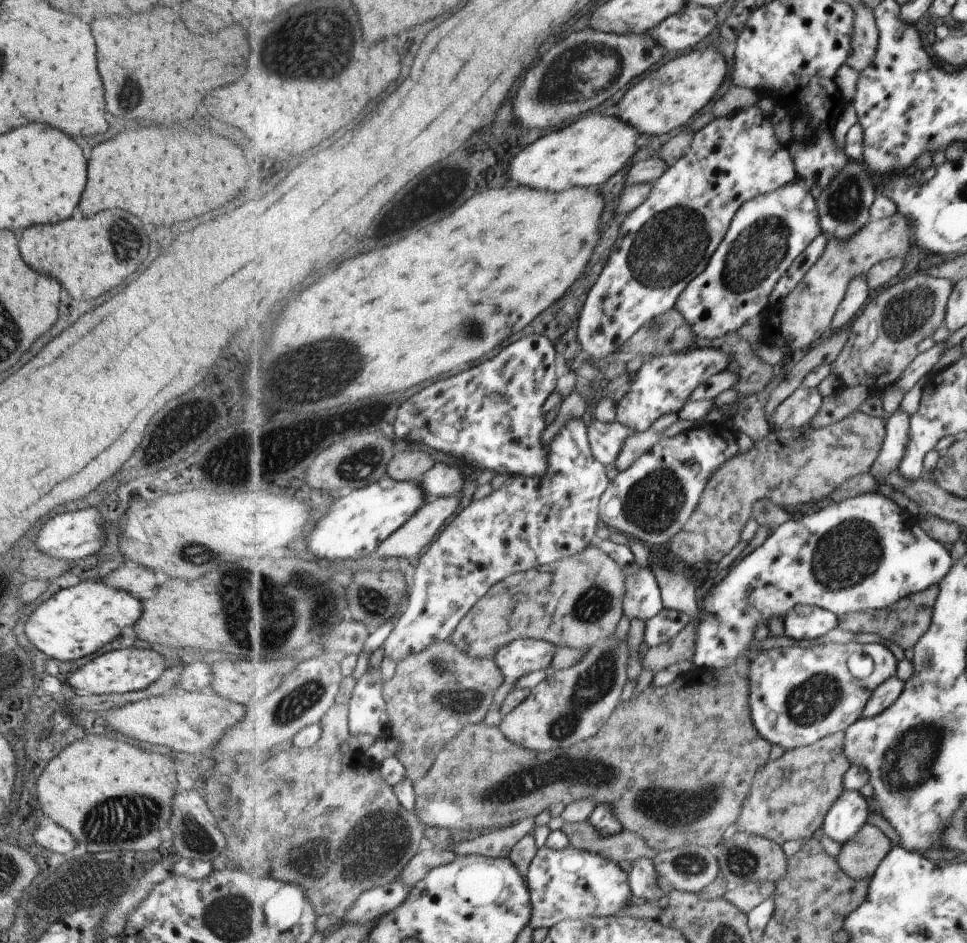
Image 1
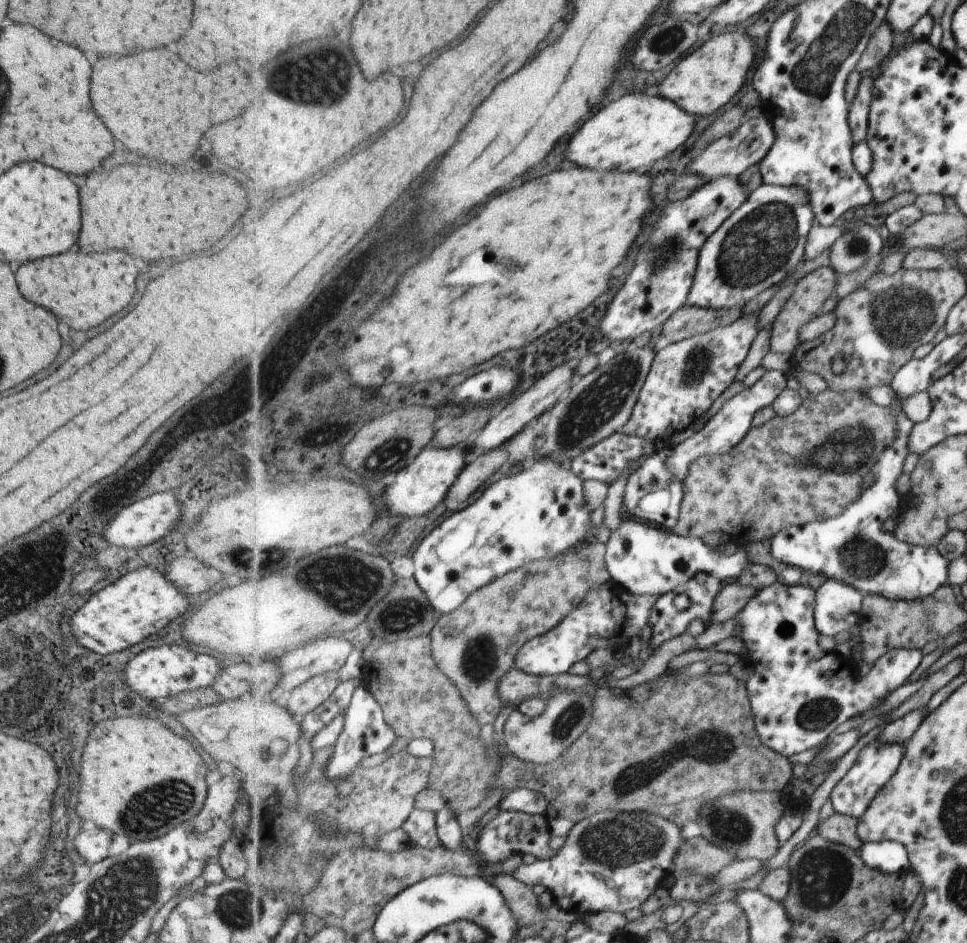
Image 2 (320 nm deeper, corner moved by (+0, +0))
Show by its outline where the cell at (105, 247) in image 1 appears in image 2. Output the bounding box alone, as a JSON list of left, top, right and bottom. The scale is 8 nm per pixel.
[15,248,135,330]

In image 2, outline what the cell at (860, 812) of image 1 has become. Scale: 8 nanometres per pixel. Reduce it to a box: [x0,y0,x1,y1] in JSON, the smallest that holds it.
[830,736,906,819]

